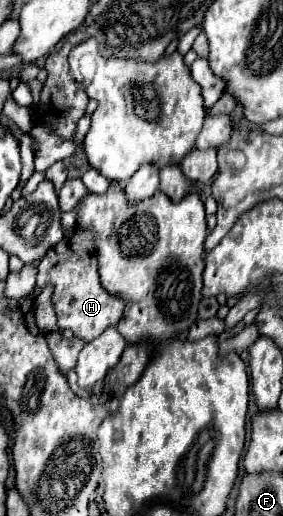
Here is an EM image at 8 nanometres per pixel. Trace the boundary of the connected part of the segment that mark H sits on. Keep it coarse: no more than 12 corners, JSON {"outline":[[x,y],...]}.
{"outline":[[76,225],[40,261],[58,327],[86,343],[118,325],[92,231]]}

